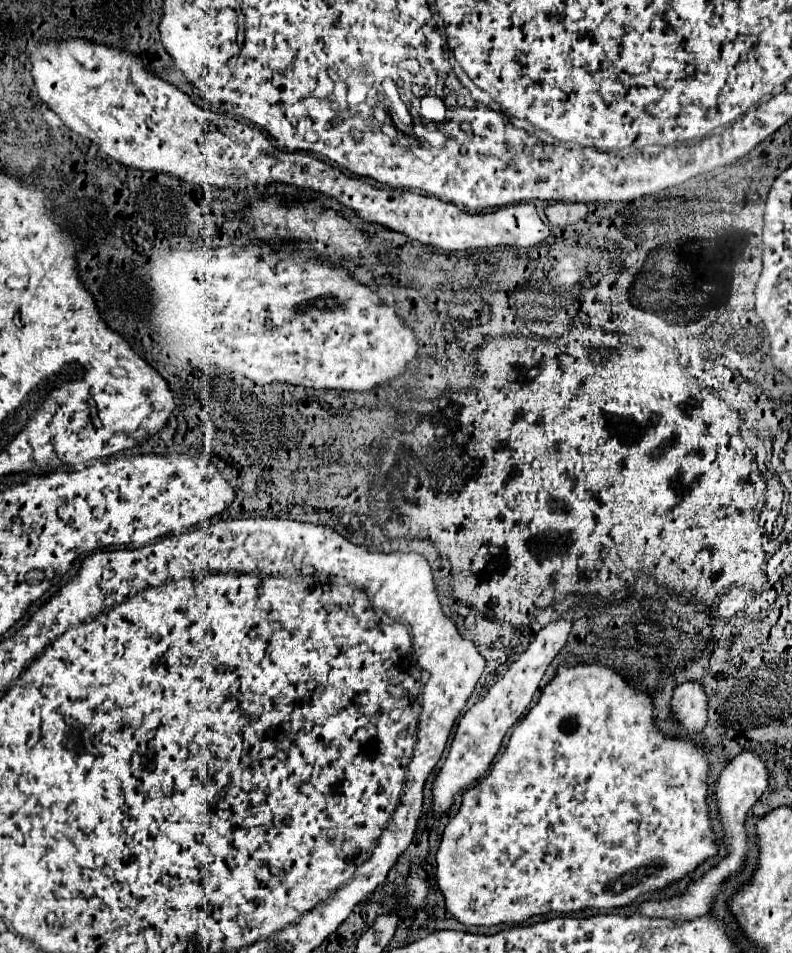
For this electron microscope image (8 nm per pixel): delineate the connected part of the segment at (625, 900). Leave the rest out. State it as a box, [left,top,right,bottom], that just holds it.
[436,665,716,925]

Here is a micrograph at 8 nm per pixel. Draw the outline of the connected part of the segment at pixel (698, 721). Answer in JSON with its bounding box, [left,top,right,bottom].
[670,681,706,733]

